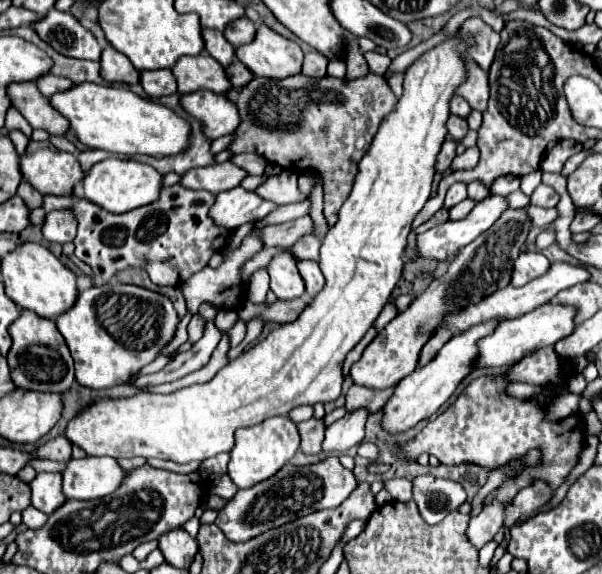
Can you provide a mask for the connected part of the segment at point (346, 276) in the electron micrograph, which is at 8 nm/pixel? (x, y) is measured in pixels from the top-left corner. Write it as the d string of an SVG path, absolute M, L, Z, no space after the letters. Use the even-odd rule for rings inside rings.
M456 32L442 44L424 52L406 68L404 92L394 110L380 122L380 128L372 138L368 152L358 162L358 174L350 196L340 208L340 218L322 240L320 268L326 284L296 322L272 330L262 342L240 354L206 384L194 384L174 394L138 392L130 398L96 398L66 424L64 436L72 444L80 446L88 456L142 456L174 460L180 464L192 460L202 462L220 452L230 452L234 446L234 432L238 428L254 426L264 422L266 418L288 414L300 404L312 406L316 402L336 400L342 390L342 362L346 354L368 332L402 276L406 238L412 232L414 216L430 198L432 180L436 174L436 156L448 134L446 120L450 118L450 100L456 88L466 80L466 58L472 46L476 46L474 34Z

